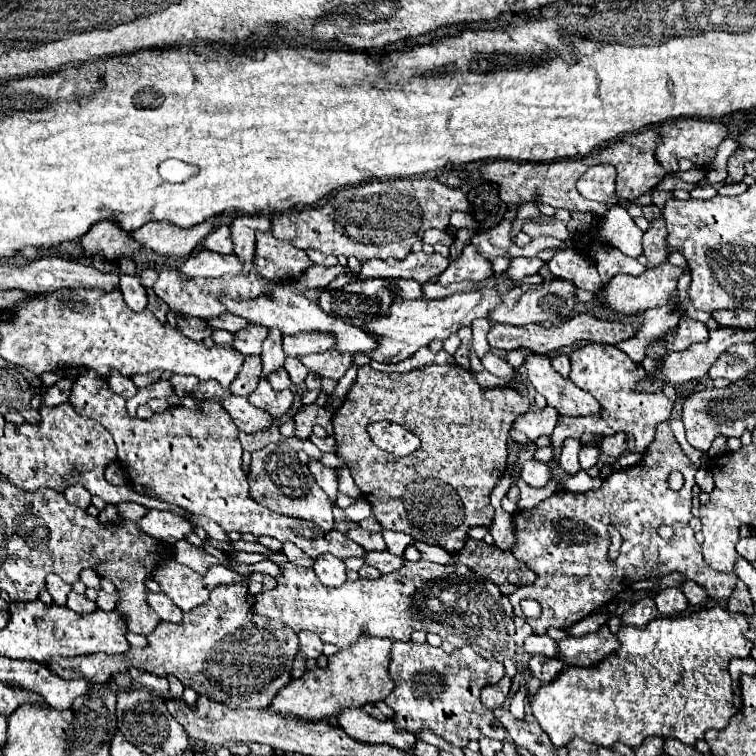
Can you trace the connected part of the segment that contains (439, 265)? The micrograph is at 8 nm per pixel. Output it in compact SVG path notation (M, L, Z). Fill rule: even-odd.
M409 253L403 261L401 259L369 259L361 263L357 279L369 277L387 277L387 279L413 279L417 283L427 283L435 279L449 267L451 259L439 253Z

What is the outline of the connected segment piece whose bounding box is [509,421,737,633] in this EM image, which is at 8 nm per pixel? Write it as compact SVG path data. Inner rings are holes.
M659 423L657 425L657 435L659 439L653 441L651 447L647 447L645 457L641 463L629 467L629 469L619 469L613 471L605 481L603 487L597 491L585 491L585 493L571 493L571 491L555 491L551 497L547 497L545 501L541 501L537 507L533 509L525 509L525 511L517 511L513 515L513 531L515 531L515 543L511 547L511 553L525 561L535 573L537 573L537 581L531 585L523 585L519 587L515 593L509 595L509 601L515 609L515 615L521 615L519 609L519 601L523 597L533 597L541 603L543 613L537 619L527 619L529 625L533 627L535 633L547 633L549 627L557 627L557 629L569 629L571 625L575 625L577 621L581 621L583 617L591 615L595 609L609 605L611 601L617 599L617 595L625 593L631 589L633 583L637 581L645 581L651 577L659 577L659 575L669 575L671 571L679 571L683 575L687 575L687 579L701 583L709 597L717 599L717 601L727 601L737 585L737 575L731 573L719 573L715 571L709 563L705 563L703 555L701 555L701 545L695 539L693 529L689 527L691 521L691 489L695 485L695 467L689 463L687 455L683 453L683 449L679 447L679 443L673 437L671 425ZM677 469L683 473L685 477L685 485L681 487L681 491L671 491L667 487L667 475ZM609 525L613 525L621 537L623 537L623 545L621 545L621 553L615 561L609 561L607 553L609 553ZM669 525L673 527L673 537L671 539L663 539L659 537L659 527Z

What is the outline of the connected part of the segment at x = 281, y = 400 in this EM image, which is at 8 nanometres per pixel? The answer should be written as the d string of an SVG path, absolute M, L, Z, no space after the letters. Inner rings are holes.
M261 381L257 391L253 391L253 395L249 395L249 401L255 407L261 407L261 409L269 411L273 417L281 417L281 415L289 413L291 405L295 401L295 395L289 389L273 391L267 381Z

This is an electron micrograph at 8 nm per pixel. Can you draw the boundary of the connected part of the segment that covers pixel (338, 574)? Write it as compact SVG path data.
M321 555L317 557L313 571L317 573L319 581L329 587L337 587L345 583L345 563L333 555Z

